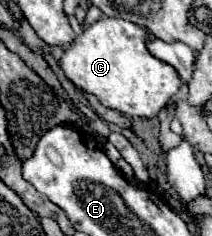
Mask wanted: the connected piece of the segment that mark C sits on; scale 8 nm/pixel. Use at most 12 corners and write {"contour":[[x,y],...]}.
{"contour":[[86,27],[58,61],[104,107],[154,119],[180,87],[146,29]]}

